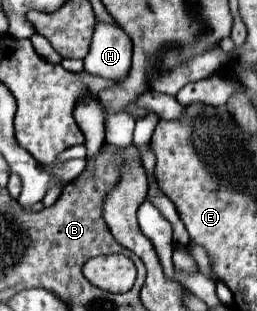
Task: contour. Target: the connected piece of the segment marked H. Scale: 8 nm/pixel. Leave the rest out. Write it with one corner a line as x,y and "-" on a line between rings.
100,21
94,29
90,51
84,57
84,69
90,75
118,83
124,77
128,77
130,67
132,67
130,37
118,25

